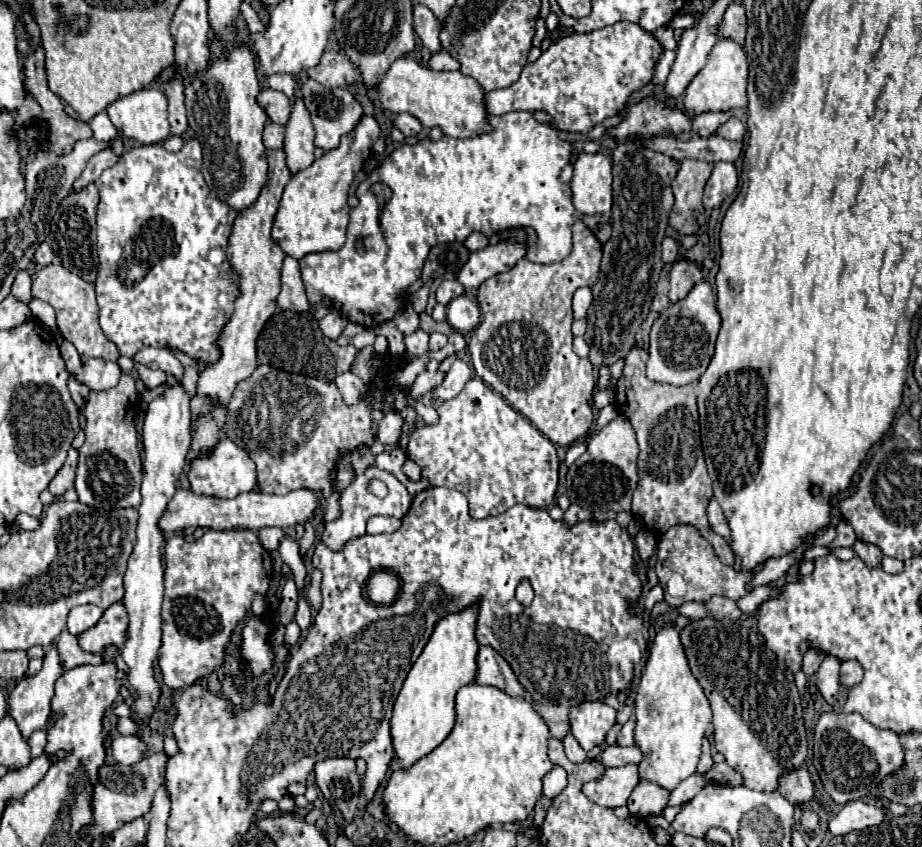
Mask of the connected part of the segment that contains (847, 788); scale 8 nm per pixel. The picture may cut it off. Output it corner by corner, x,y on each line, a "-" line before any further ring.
828,712
822,714
816,728
814,728
814,768
822,780
826,794
836,804
848,804
852,800
862,800
874,788
878,788
886,776
898,770
904,764
904,748
898,742
898,734
892,730
882,730
868,724
860,714
842,714
842,712

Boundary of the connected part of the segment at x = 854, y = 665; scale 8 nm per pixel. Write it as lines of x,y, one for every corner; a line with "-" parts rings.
844,660
842,668
840,668
840,682
846,686
854,686
862,680
862,674
864,674
864,670
858,660

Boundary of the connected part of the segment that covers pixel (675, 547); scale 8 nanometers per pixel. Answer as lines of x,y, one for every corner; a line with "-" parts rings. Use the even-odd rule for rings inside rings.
690,524
672,526
666,534
662,534
662,538
658,542
656,572
658,572
660,584
666,588
666,582
672,576
672,572
678,572
678,574
682,574
682,578
688,586
686,594
682,598
674,598
670,602
670,606
680,606
684,602
702,602
702,604
706,604
712,596
726,596
726,598
732,598
732,600
744,598
748,594
746,586
752,582
754,574
760,572
762,568
764,568
764,562
760,562
752,570
736,570
734,566
728,566
728,564
720,562
714,548
712,548
712,544
698,532
696,526
690,526

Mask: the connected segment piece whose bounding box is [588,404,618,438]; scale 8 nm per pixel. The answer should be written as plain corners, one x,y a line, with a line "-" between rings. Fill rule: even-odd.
610,404
604,407
599,414
598,419
596,420
595,428
593,431
590,431
588,436
592,438
600,432
600,430
608,424
608,422
612,421
618,415
618,411
615,405

